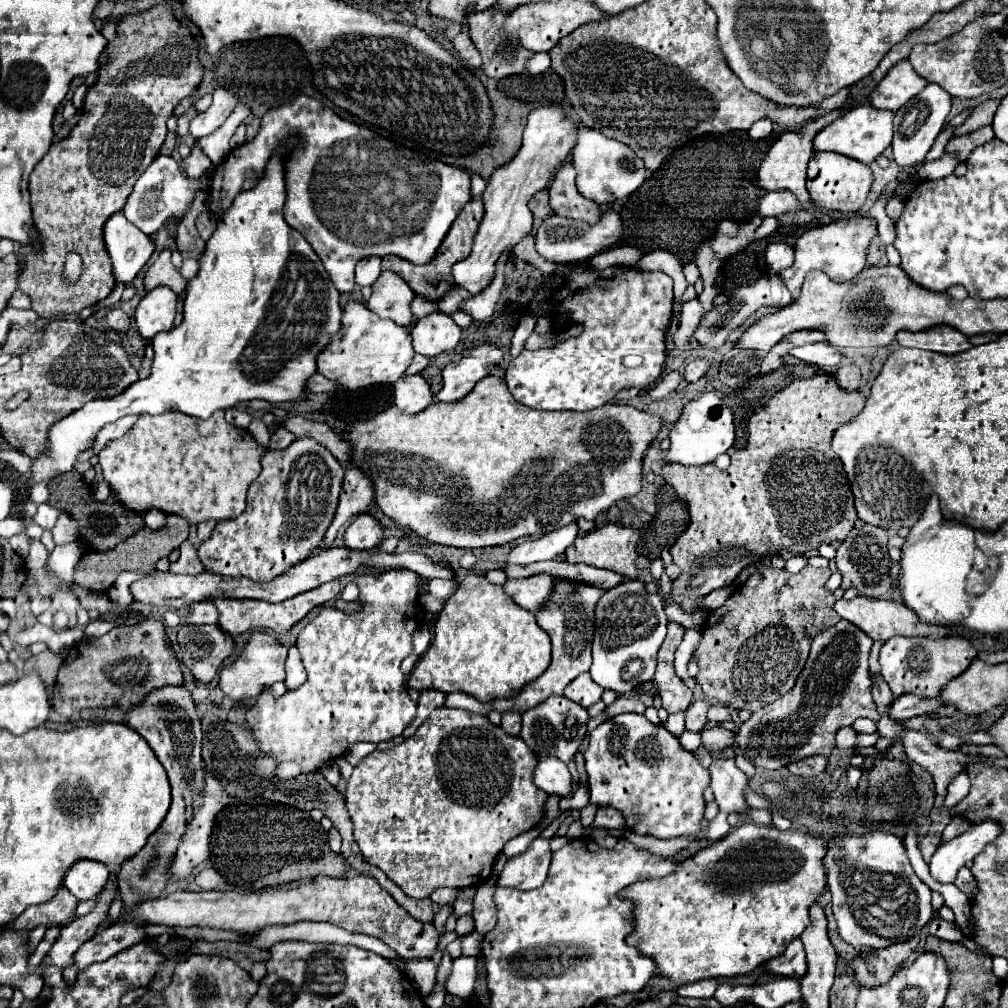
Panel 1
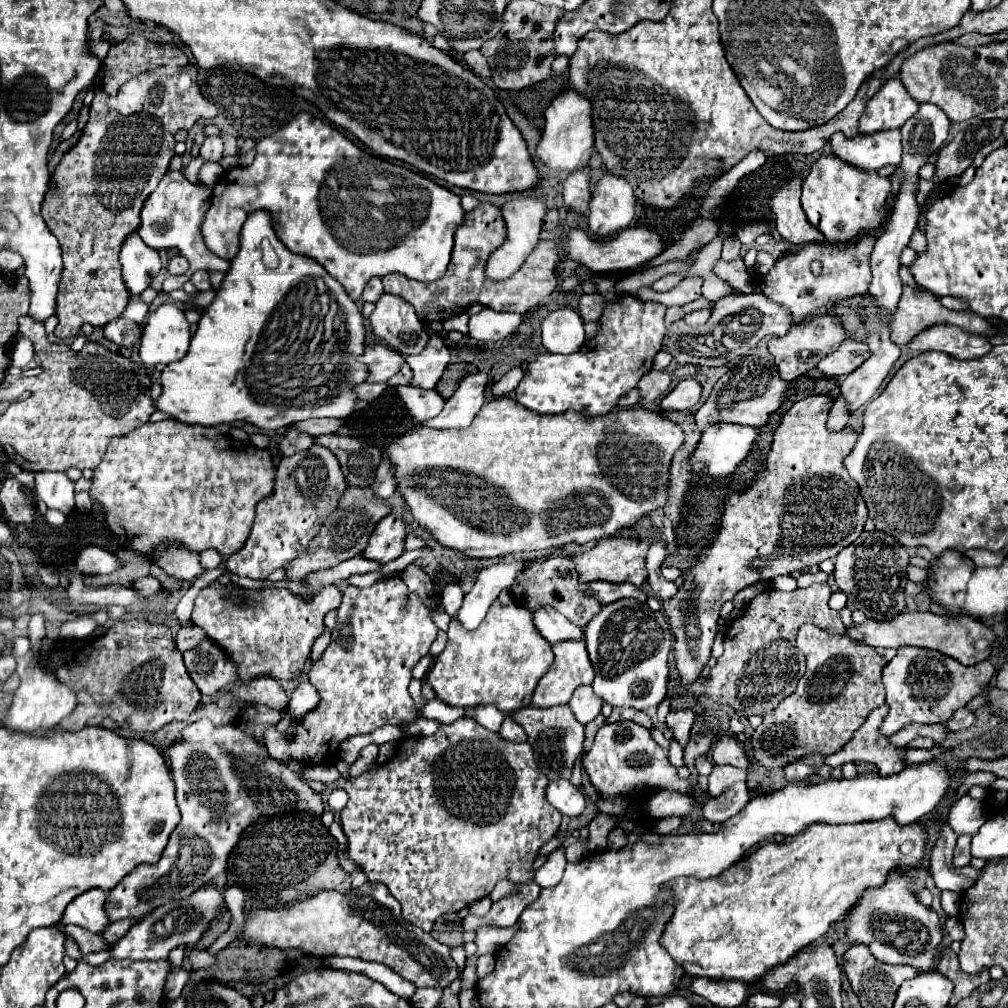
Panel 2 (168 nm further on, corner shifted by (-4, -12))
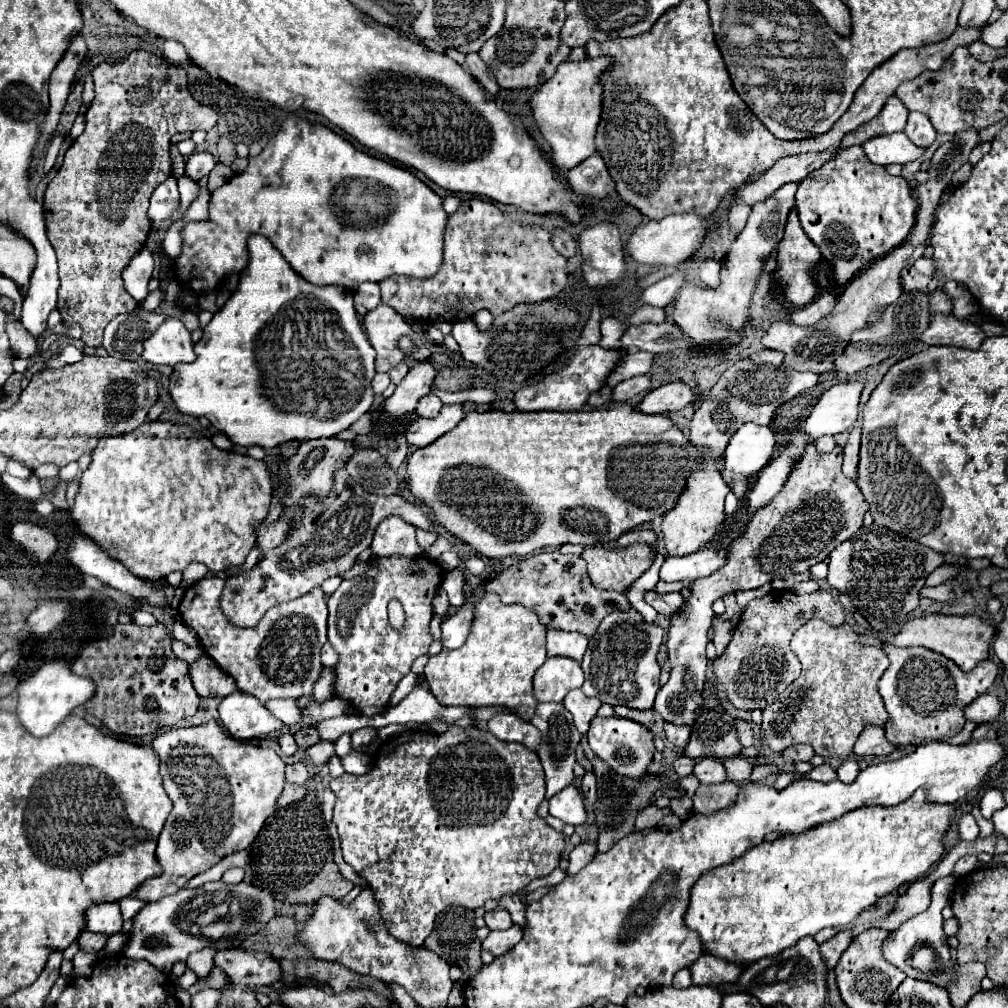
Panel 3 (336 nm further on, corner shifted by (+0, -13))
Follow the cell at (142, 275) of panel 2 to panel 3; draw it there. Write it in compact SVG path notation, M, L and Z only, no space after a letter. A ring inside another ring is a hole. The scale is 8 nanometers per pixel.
M140 248L140 252L136 252L126 268L122 270L122 280L124 280L124 288L130 292L130 296L134 300L144 300L148 296L148 282L152 278L152 252L148 248Z

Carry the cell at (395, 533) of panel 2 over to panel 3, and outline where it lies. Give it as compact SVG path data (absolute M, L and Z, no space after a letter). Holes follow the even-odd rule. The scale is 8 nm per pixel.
M388 516L378 524L370 548L374 556L416 558L422 554L416 542L416 528L398 516Z

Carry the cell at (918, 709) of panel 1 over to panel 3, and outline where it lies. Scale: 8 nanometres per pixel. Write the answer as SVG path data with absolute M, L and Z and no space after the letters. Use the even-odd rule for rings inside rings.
M984 694L980 698L976 698L972 704L968 704L964 708L964 718L970 720L970 722L976 722L976 724L982 724L982 722L992 722L998 714L1000 714L1000 702L996 696L992 694Z

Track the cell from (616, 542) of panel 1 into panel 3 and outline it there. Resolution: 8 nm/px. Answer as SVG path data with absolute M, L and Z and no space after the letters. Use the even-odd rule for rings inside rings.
M630 544L626 548L588 546L582 552L588 564L588 576L596 588L626 592L654 562L656 554L648 544Z

